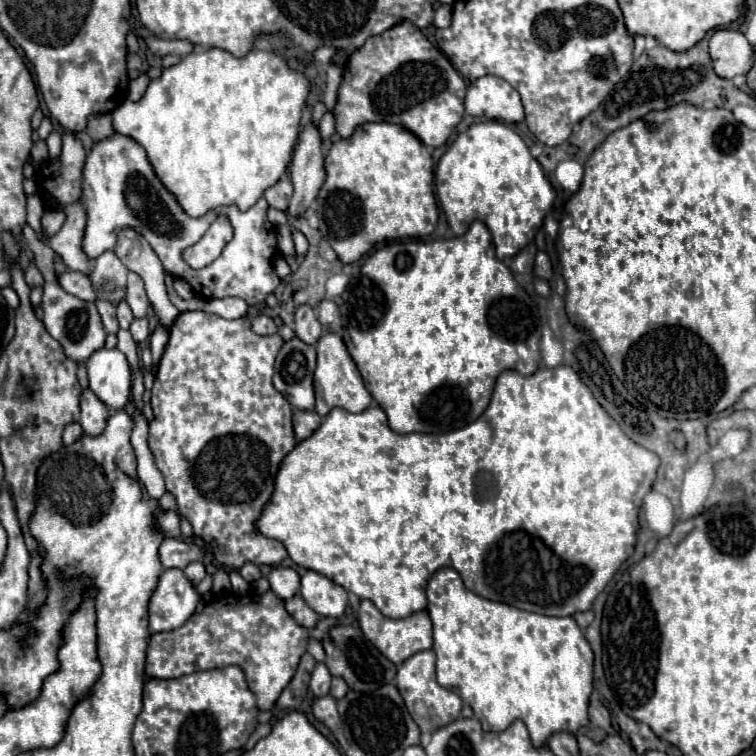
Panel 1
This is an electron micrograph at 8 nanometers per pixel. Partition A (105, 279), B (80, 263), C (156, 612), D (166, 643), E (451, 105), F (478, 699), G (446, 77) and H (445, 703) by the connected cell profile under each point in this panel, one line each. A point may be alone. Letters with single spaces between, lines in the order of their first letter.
A
B
C
D
E G
F
H

